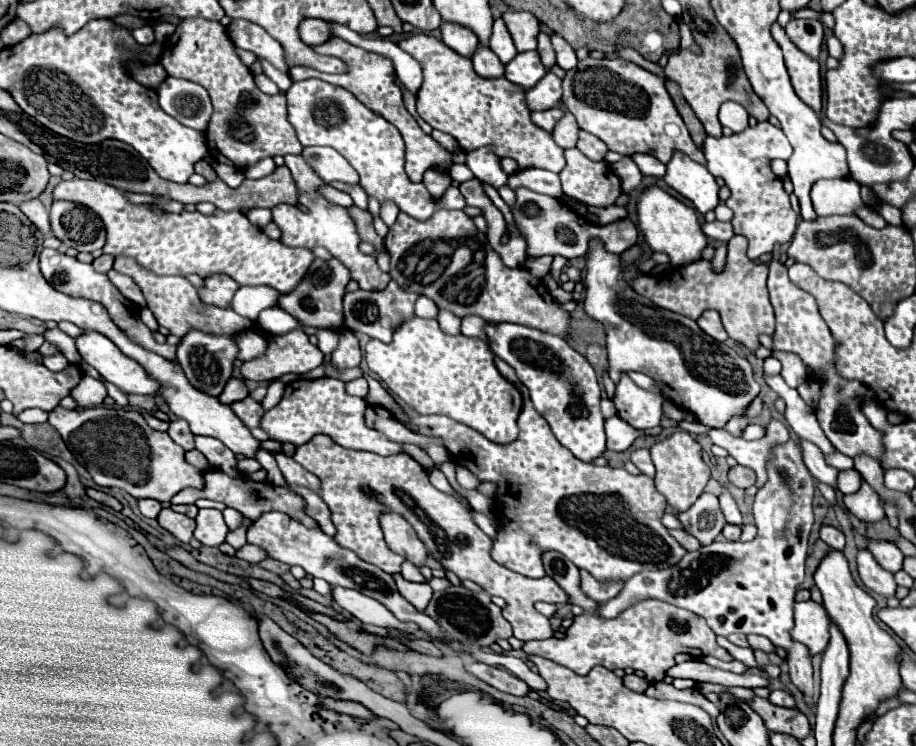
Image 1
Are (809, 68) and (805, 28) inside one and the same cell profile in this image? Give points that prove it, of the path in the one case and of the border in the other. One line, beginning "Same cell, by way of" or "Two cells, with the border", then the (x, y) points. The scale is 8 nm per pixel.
Two cells, with the border (785, 28), (787, 37), (797, 46), (797, 49), (817, 60)

